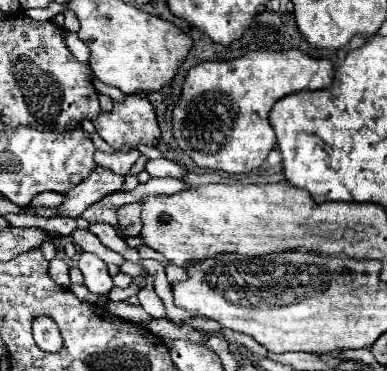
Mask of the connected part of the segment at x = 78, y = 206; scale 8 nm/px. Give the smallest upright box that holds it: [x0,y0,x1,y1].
[57,167,125,217]

